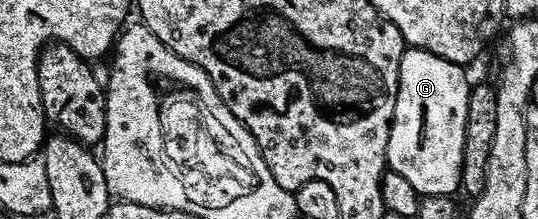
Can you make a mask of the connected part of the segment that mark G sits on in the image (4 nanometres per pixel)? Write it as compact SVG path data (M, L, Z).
M423 49L407 51L400 59L398 94L394 118L390 124L390 138L386 152L389 172L404 175L420 195L454 195L462 183L462 156L464 155L464 127L468 119L468 95L472 88L466 82L463 66Z

